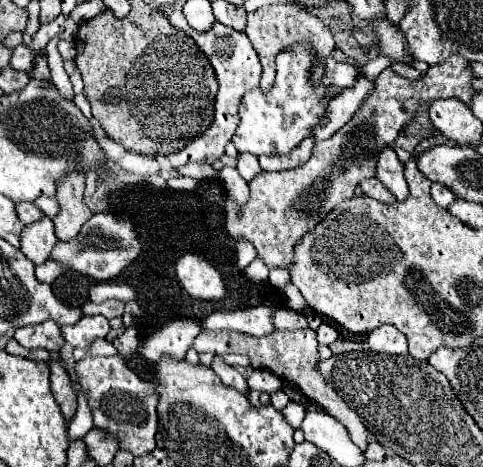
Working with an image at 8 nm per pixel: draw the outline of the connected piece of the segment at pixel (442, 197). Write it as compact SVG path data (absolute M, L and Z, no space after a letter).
M431 184L431 196L433 196L433 200L441 208L447 208L455 200L455 196L451 194L451 190L447 190L445 186L439 186L439 184Z

